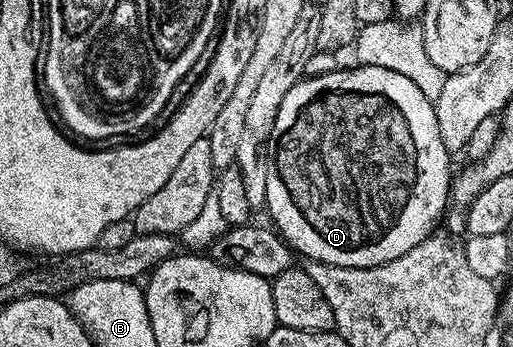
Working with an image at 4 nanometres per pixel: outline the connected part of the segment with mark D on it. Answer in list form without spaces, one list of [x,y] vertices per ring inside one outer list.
[[[358,64],[353,67],[343,67],[337,72],[329,72],[323,76],[305,77],[296,86],[292,86],[284,102],[280,102],[280,114],[276,114],[276,126],[272,126],[270,144],[266,147],[268,194],[265,211],[270,212],[271,218],[274,219],[272,224],[278,235],[299,257],[345,268],[371,268],[384,262],[392,262],[392,258],[400,258],[400,254],[408,254],[412,246],[420,246],[420,242],[427,240],[437,229],[434,227],[437,226],[442,211],[445,210],[446,204],[448,208],[451,203],[452,156],[440,138],[440,122],[436,122],[434,101],[426,97],[424,90],[420,90],[420,86],[412,82],[412,78],[404,78],[404,74],[396,74],[396,70],[384,70],[384,66]]]

